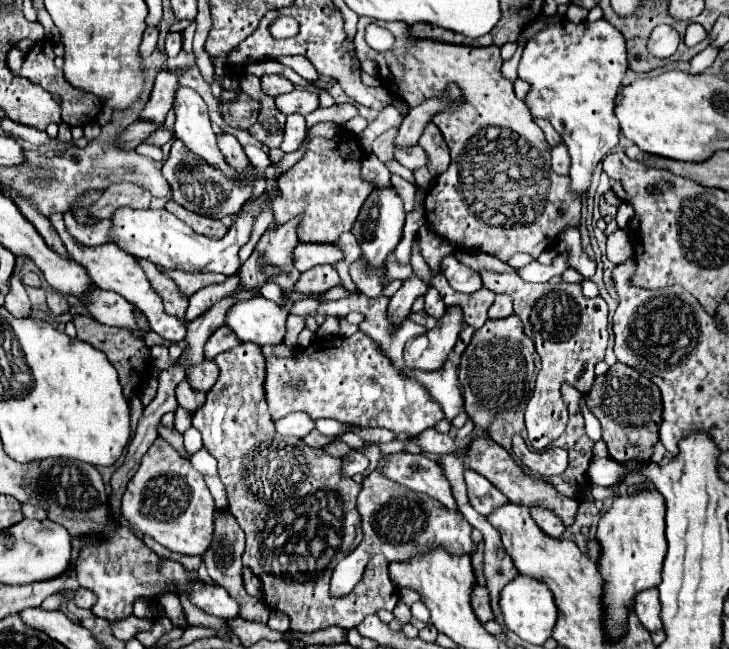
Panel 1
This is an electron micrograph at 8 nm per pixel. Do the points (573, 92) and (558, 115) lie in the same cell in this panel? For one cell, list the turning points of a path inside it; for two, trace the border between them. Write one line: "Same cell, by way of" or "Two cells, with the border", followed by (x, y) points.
Same cell, by way of (563, 104)

